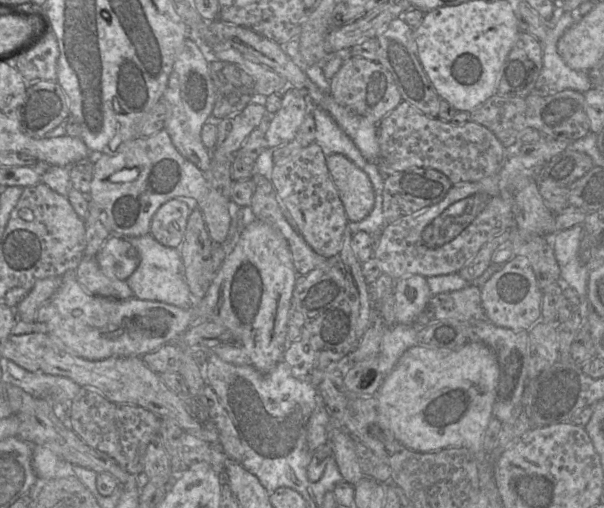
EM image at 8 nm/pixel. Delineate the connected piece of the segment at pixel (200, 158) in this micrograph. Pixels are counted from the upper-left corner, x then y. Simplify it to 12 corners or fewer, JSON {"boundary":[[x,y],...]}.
{"boundary":[[186,38],[161,99],[164,129],[202,172],[201,139],[216,90],[208,62]]}

